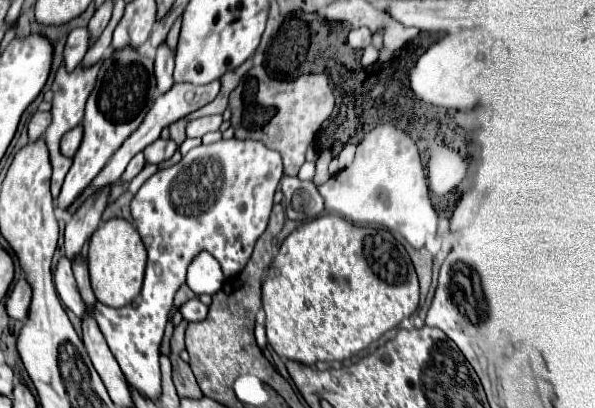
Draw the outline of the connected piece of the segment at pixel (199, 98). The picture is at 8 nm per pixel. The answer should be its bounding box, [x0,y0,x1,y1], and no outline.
[69,80,221,212]

